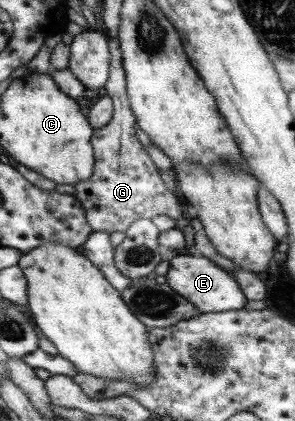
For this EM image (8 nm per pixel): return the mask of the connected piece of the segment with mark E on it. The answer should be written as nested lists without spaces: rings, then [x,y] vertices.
[[[183,251],[169,261],[169,270],[165,276],[166,284],[176,294],[193,303],[197,314],[245,309],[245,304],[248,301],[235,276],[203,256],[196,257]]]

